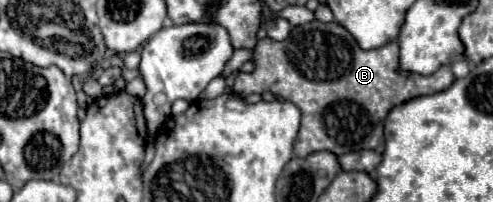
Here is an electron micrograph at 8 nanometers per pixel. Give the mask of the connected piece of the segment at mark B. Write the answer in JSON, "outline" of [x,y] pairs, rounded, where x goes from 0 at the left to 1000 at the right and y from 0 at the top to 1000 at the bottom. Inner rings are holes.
{"outline":[[[631,104],[606,134],[594,134],[590,173],[578,203],[554,203],[546,183],[525,193],[517,233],[517,351],[497,371],[485,361],[473,421],[473,460],[481,480],[497,480],[505,460],[533,460],[550,450],[578,500],[598,510],[611,540],[615,609],[602,668],[598,708],[598,767],[619,777],[643,748],[671,748],[680,767],[700,767],[712,748],[732,748],[732,738],[761,738],[777,698],[777,599],[789,569],[789,550],[813,510],[826,510],[830,490],[854,480],[854,470],[874,470],[886,450],[907,441],[919,411],[919,351],[911,322],[895,322],[886,342],[886,381],[858,381],[846,361],[813,351],[809,342],[809,243],[805,213],[793,203],[769,243],[736,252],[724,203],[712,183],[712,163],[692,134],[688,114],[651,114],[651,104]]]}

